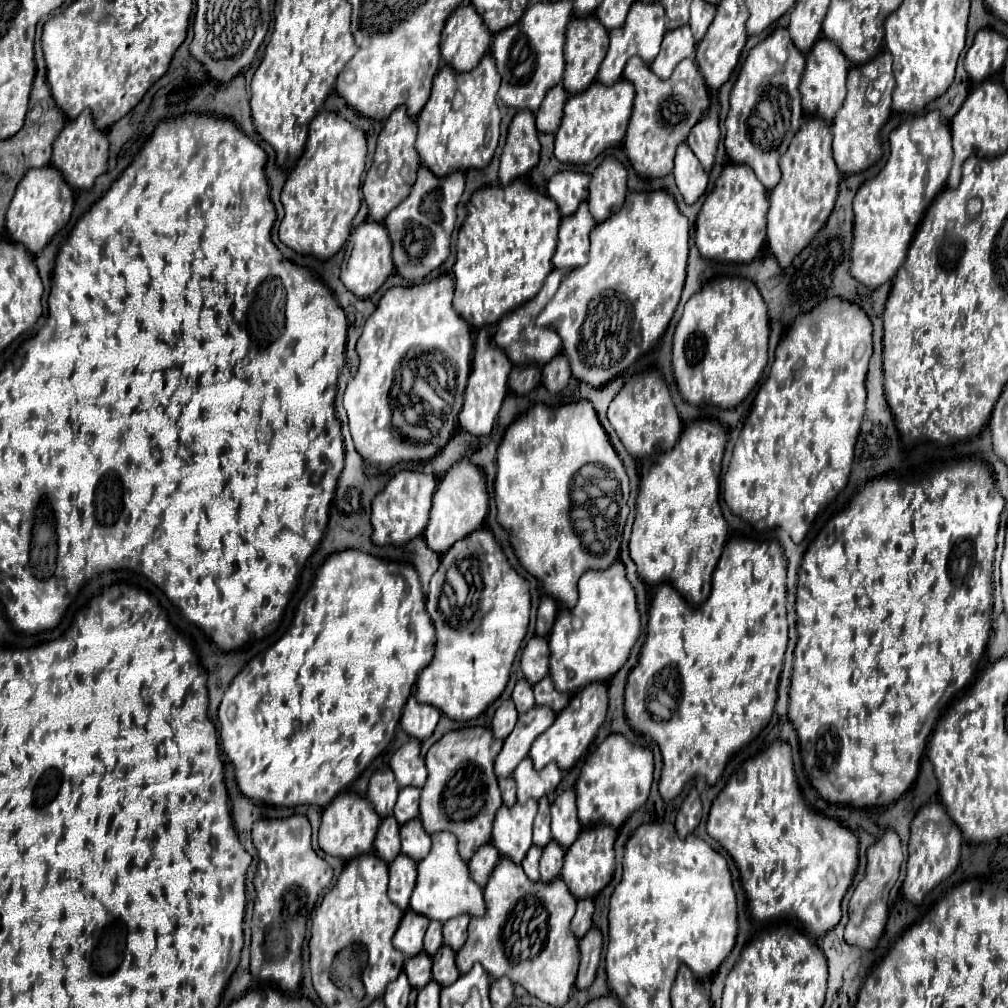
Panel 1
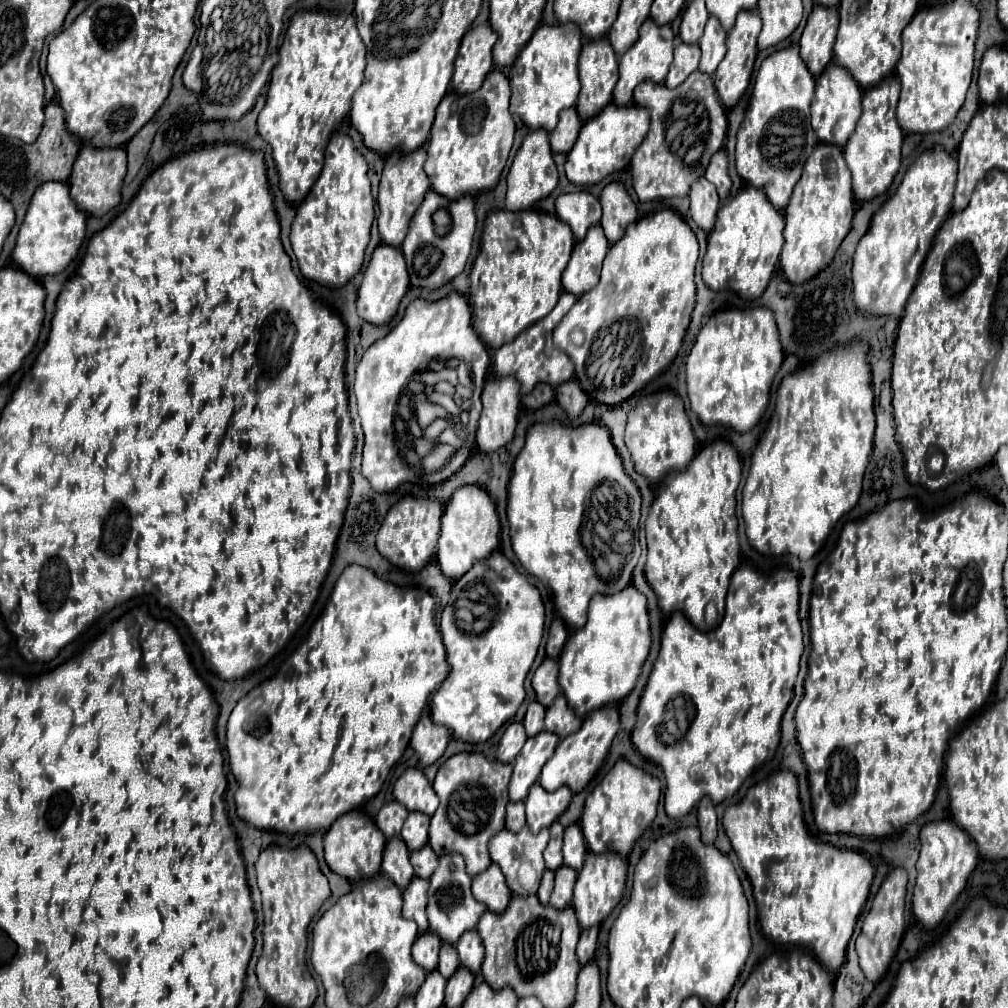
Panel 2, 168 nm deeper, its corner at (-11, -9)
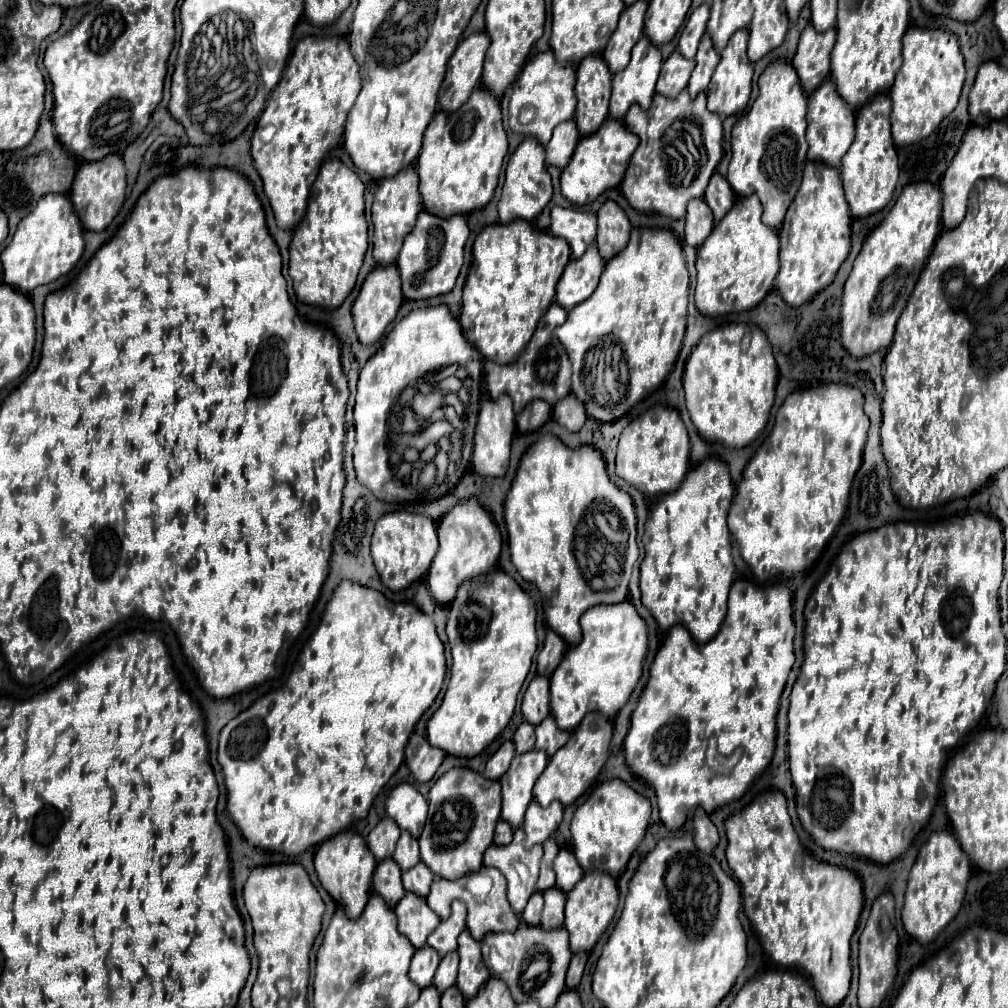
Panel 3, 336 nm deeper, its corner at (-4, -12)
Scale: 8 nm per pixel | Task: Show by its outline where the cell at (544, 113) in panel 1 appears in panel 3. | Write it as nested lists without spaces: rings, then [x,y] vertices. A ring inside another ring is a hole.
[[[571,118],[567,122],[561,122],[553,130],[553,138],[545,146],[545,152],[547,152],[545,162],[549,166],[557,166],[559,170],[563,170],[569,164],[571,152],[575,150],[577,142],[579,142],[579,130],[575,128],[575,120]]]

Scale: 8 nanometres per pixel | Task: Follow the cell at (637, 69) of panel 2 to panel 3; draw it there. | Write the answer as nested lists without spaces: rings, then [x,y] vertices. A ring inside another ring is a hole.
[[[643,36],[635,44],[627,68],[613,76],[609,116],[615,120],[623,120],[633,104],[649,108],[655,94],[655,82],[659,72],[661,72],[661,52]]]

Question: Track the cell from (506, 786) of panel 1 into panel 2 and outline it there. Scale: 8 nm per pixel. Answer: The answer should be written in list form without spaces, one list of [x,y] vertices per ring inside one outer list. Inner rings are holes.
[[[508,801],[508,813],[506,813],[506,829],[520,831],[526,825],[524,815],[524,801]]]

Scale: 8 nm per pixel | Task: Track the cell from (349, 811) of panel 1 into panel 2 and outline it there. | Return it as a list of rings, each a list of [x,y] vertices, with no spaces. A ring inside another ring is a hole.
[[[350,811],[338,817],[334,825],[326,831],[324,835],[324,853],[326,853],[326,863],[330,869],[350,881],[360,881],[360,879],[370,879],[380,873],[380,863],[382,863],[382,851],[386,845],[386,837],[378,833],[378,827],[374,821],[362,813],[362,811]]]

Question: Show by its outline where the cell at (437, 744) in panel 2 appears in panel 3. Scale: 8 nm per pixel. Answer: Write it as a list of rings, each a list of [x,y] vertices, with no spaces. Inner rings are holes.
[[[413,734],[409,738],[405,750],[405,762],[413,772],[413,776],[417,778],[417,782],[429,782],[435,776],[437,768],[441,766],[443,758],[445,754],[439,748],[433,748],[423,736]]]

